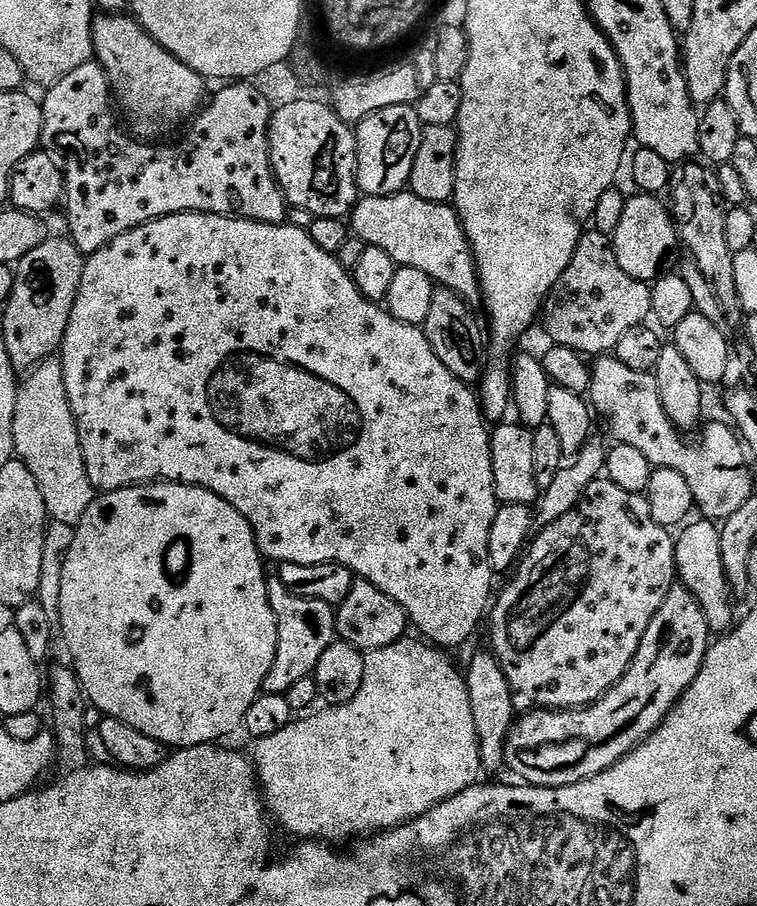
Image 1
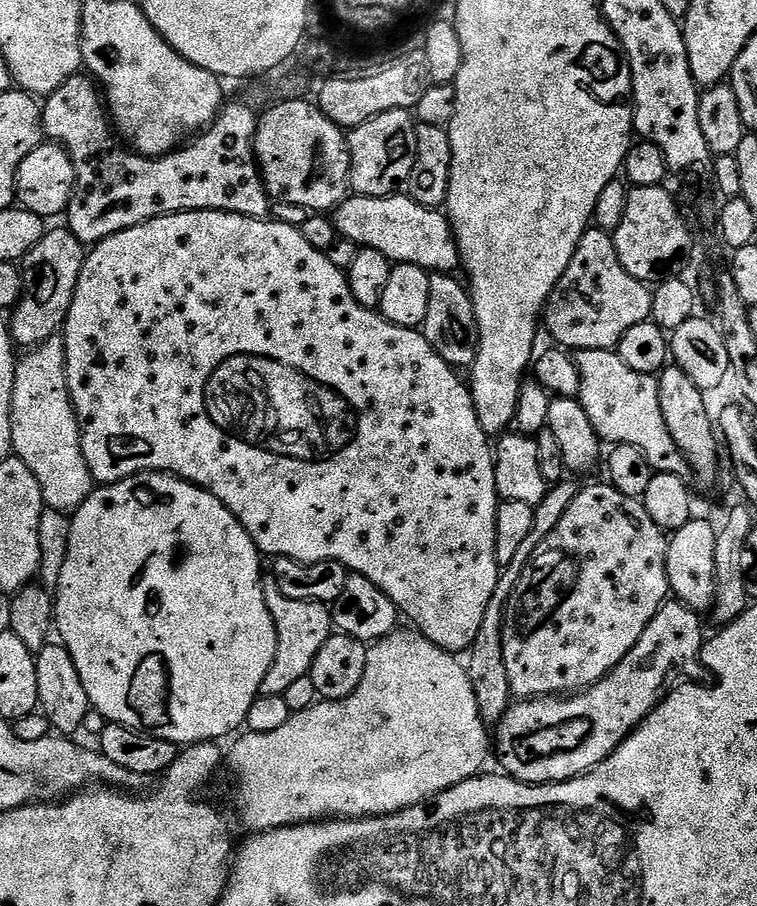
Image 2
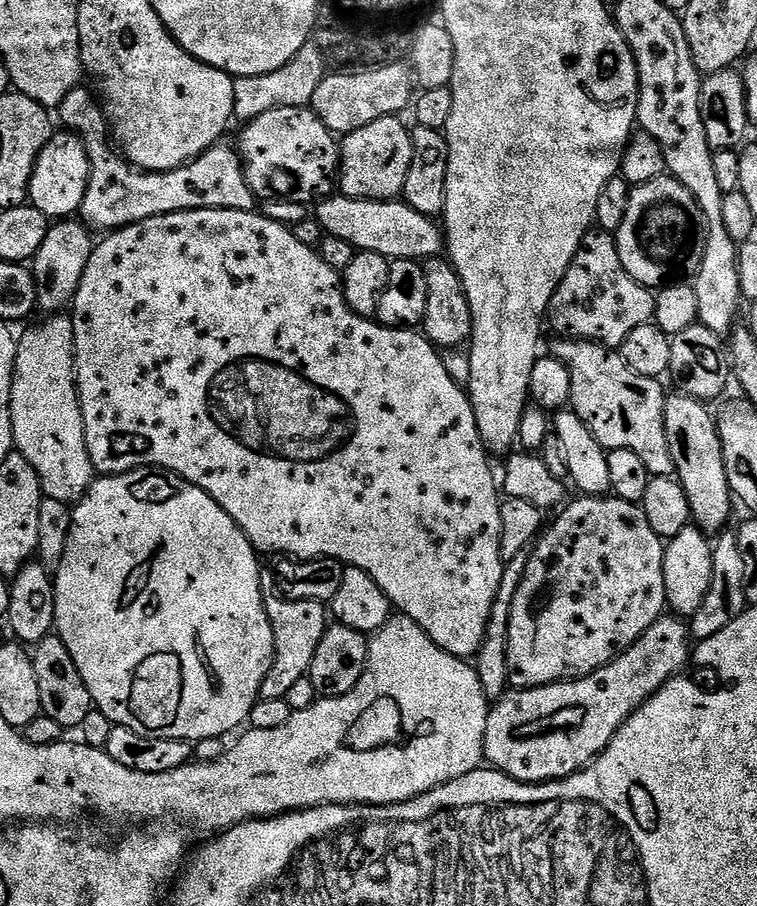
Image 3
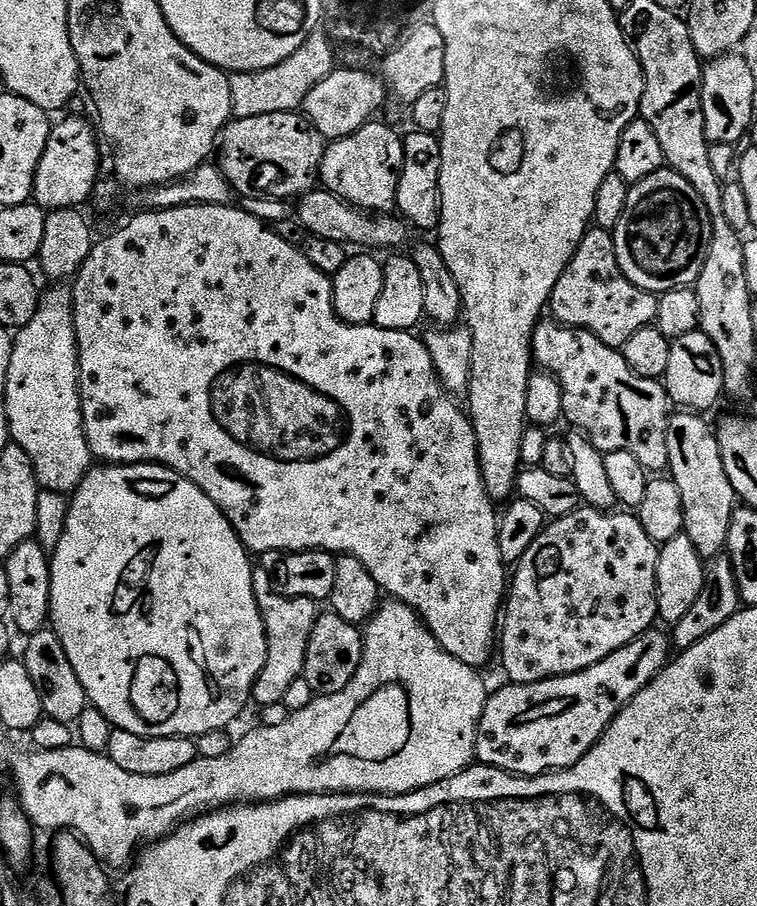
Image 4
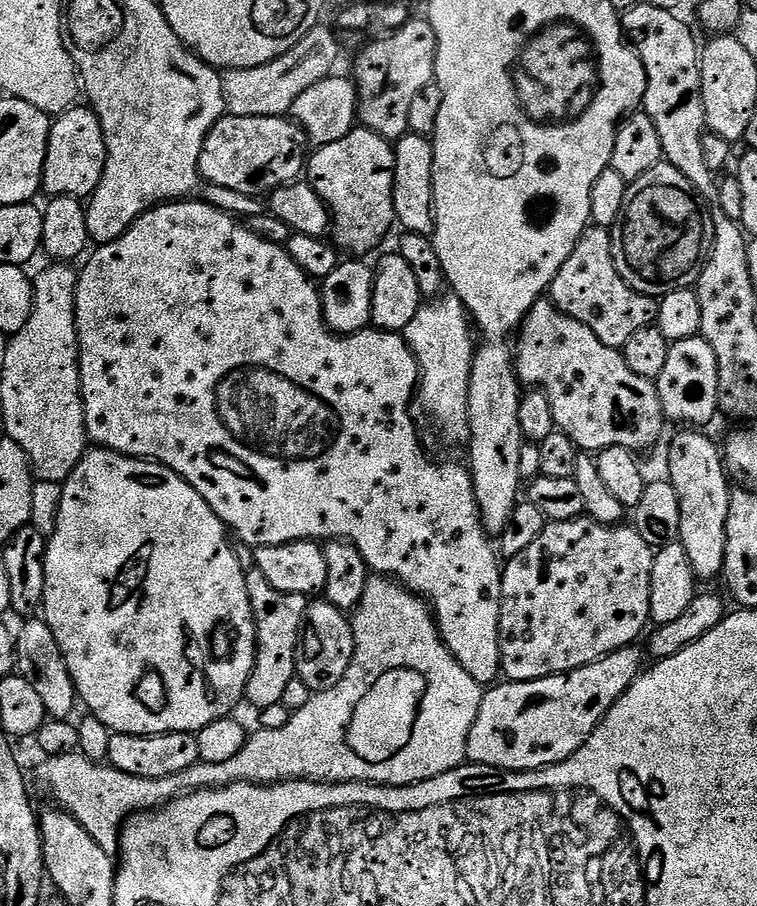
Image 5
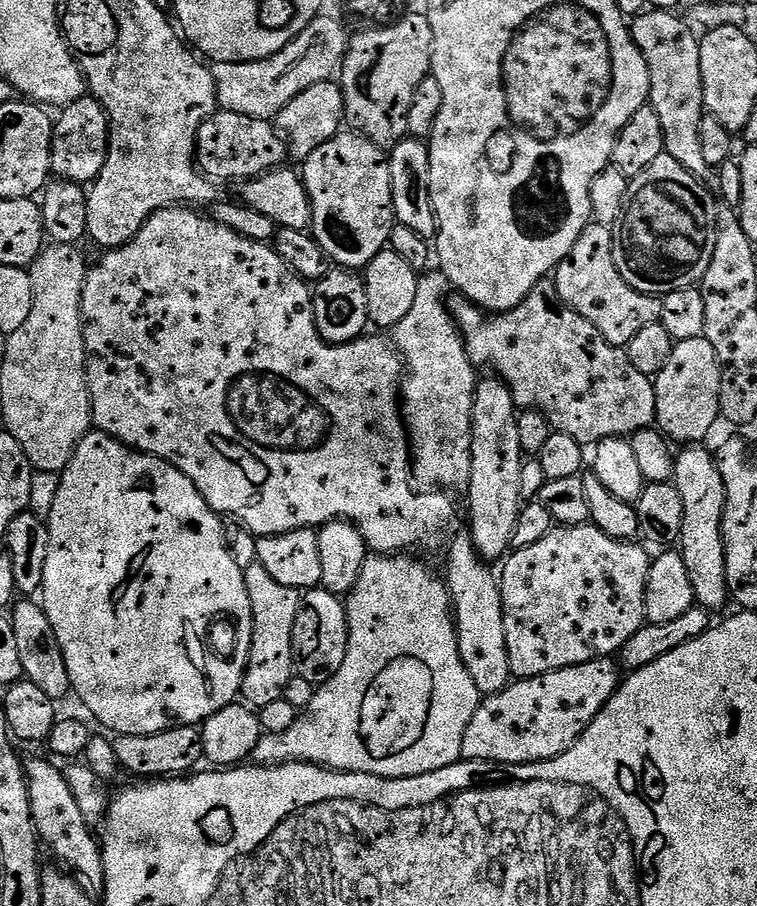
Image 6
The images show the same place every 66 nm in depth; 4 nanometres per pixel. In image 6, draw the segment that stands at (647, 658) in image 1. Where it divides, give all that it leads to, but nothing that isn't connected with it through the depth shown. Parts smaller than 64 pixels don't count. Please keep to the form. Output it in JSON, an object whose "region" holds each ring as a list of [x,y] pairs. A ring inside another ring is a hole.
{"region":[[[612,658],[591,660],[529,680],[516,680],[506,690],[481,699],[474,718],[470,718],[470,726],[466,726],[466,738],[462,738],[462,757],[465,760],[487,760],[489,764],[498,765],[539,764],[542,760],[553,760],[574,746],[577,738],[587,732],[590,722],[603,713],[606,702],[612,700],[621,683],[621,669]]]}

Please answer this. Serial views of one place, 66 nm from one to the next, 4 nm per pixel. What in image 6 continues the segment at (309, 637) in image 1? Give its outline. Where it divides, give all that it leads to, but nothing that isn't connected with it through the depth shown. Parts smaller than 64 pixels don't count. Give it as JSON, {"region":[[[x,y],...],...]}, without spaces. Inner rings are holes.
{"region":[[[252,562],[244,568],[244,581],[246,582],[246,594],[250,594],[250,610],[252,611],[252,645],[248,655],[248,665],[242,678],[240,696],[245,705],[259,710],[270,706],[270,702],[278,702],[284,698],[284,691],[294,674],[294,661],[292,643],[294,642],[295,619],[298,618],[301,593],[290,586],[282,586],[282,582],[274,582],[270,574],[259,562]]]}

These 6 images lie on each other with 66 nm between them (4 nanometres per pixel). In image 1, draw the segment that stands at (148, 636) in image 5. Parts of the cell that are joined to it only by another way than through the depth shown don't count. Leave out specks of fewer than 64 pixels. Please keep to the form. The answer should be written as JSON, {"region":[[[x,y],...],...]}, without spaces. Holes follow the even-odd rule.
{"region":[[[147,482],[97,495],[75,529],[74,544],[66,554],[62,572],[58,628],[64,631],[64,640],[72,655],[71,663],[91,707],[97,708],[105,717],[134,726],[134,730],[142,734],[150,734],[150,738],[167,744],[172,750],[216,744],[231,732],[239,733],[246,710],[250,710],[250,706],[254,706],[264,692],[264,683],[274,666],[278,650],[278,622],[268,597],[269,577],[264,576],[266,560],[256,544],[250,522],[246,522],[246,518],[242,518],[242,514],[238,514],[230,502],[205,488],[179,482]]]}

